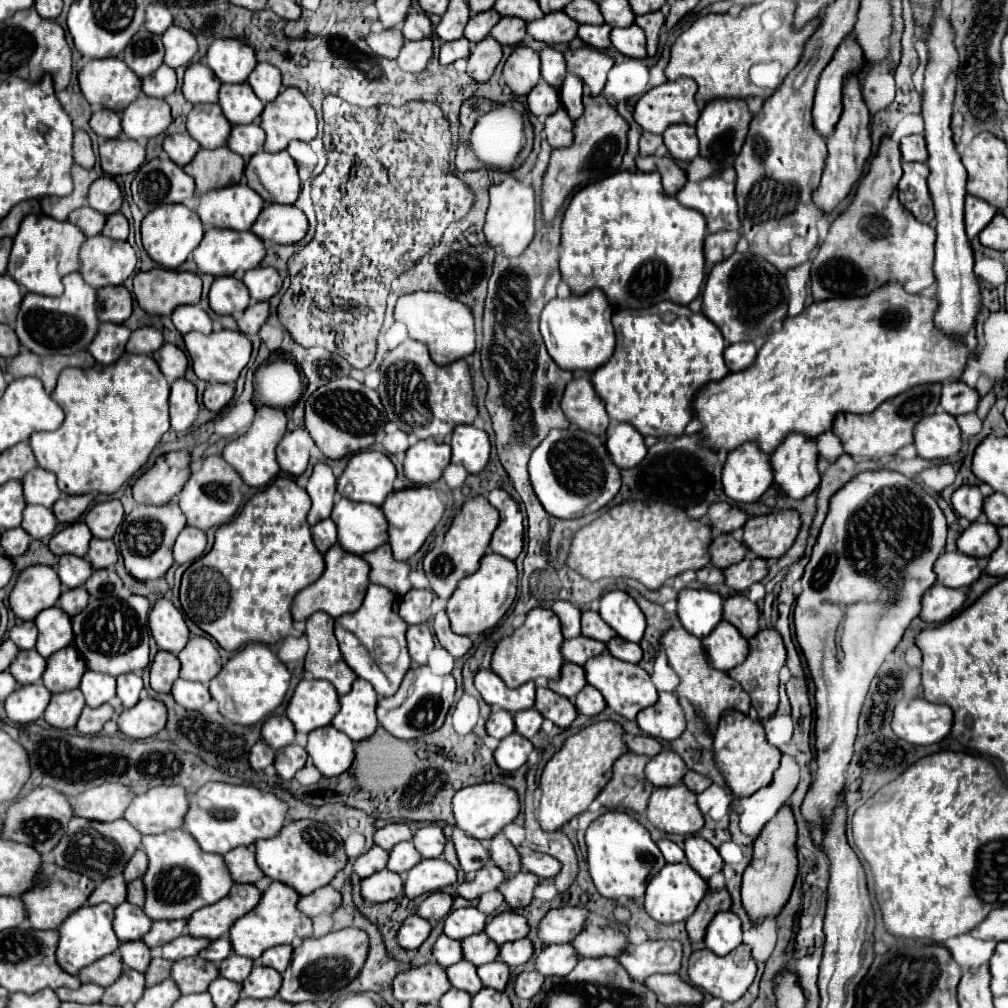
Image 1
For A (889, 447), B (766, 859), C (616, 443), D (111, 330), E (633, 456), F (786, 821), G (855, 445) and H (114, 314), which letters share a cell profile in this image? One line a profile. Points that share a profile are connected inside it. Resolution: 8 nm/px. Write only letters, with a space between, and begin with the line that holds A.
A G
B F
C E
D
H

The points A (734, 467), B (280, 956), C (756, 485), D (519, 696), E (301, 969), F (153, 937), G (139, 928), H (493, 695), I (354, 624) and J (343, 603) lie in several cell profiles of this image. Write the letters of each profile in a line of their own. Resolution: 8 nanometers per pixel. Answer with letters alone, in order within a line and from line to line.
A C
B
D H
E
F
G
I
J

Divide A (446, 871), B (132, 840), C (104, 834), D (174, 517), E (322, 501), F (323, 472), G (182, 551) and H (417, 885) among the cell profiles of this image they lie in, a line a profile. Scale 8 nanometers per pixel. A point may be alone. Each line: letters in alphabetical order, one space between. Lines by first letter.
A H
B C
D
E F
G

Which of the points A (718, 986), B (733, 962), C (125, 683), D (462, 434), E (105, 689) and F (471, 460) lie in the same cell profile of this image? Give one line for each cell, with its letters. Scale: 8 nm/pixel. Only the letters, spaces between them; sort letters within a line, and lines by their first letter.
A B
C
D F
E

